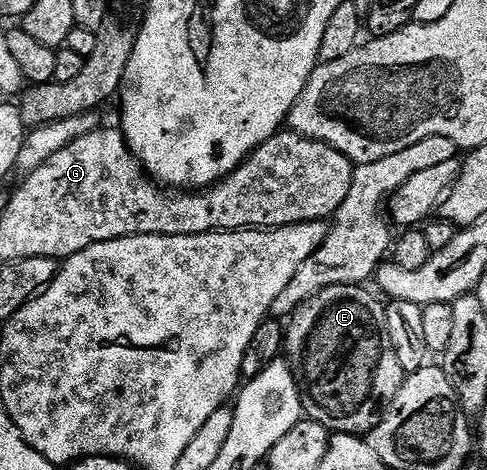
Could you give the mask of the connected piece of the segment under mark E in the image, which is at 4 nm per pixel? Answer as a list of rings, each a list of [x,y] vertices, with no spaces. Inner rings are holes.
[[[357,284],[329,286],[301,302],[285,324],[285,359],[299,387],[306,419],[321,422],[321,426],[332,433],[372,432],[379,425],[380,416],[397,398],[397,390],[401,390],[405,379],[401,362],[397,362],[397,350],[393,350],[393,342],[389,342],[384,301],[374,291],[367,290]]]

